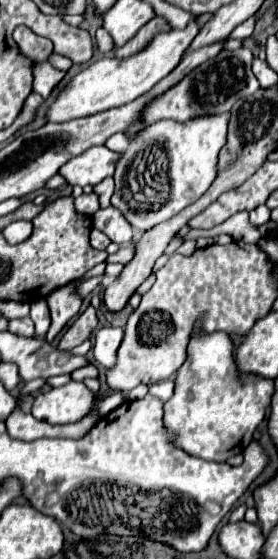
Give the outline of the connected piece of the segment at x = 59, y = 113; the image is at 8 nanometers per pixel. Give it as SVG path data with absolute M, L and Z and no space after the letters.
M191 22L191 26L183 30L171 30L171 34L159 34L147 46L147 50L141 50L135 54L135 58L127 60L117 60L117 58L101 58L93 62L89 68L81 70L71 82L59 92L55 102L47 110L47 120L49 122L67 122L73 118L83 118L87 114L97 114L115 106L123 106L127 102L133 102L141 94L149 92L161 78L165 78L179 62L191 40L197 36L199 26Z

